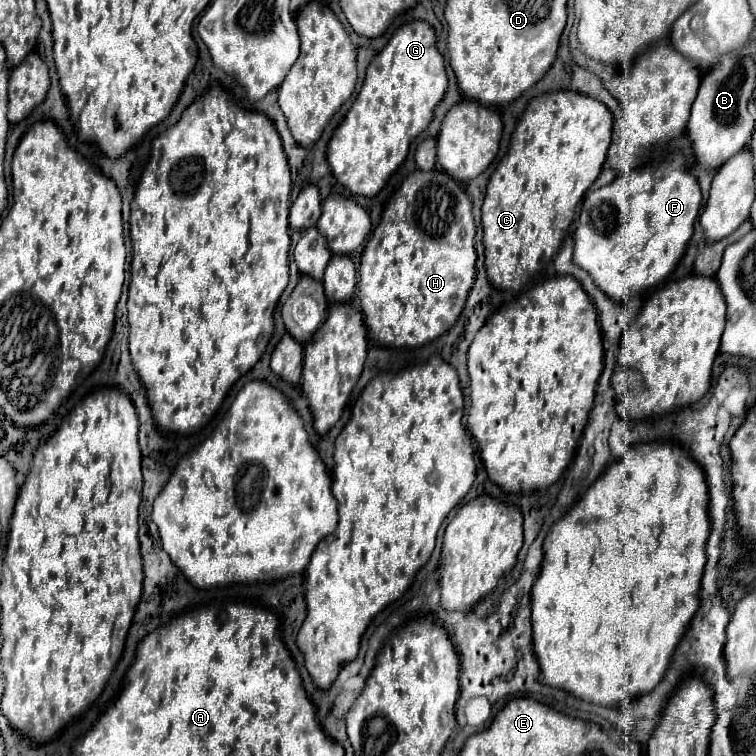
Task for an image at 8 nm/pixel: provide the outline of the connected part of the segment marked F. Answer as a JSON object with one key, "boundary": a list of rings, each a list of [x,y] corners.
{"boundary":[[[676,151],[662,163],[634,169],[628,175],[618,175],[612,183],[592,191],[580,205],[576,233],[576,245],[572,261],[582,267],[608,297],[626,299],[632,293],[640,293],[660,283],[680,261],[684,249],[692,237],[694,221],[700,211],[702,193],[696,177],[686,167],[686,157]]]}

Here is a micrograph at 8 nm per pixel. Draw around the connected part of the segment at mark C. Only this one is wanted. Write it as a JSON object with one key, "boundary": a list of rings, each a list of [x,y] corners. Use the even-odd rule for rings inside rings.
{"boundary":[[[570,89],[548,91],[534,97],[524,109],[512,139],[510,149],[492,173],[486,197],[482,205],[482,227],[484,227],[484,251],[486,251],[486,273],[494,287],[518,291],[524,287],[530,275],[538,273],[542,259],[550,259],[562,245],[564,233],[570,227],[574,211],[596,181],[606,159],[606,151],[612,135],[612,115],[598,99],[576,93]]]}

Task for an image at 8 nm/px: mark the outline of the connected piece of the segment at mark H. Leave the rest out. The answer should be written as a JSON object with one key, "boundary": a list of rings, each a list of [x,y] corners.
{"boundary":[[[442,169],[412,171],[388,201],[378,227],[372,231],[358,271],[358,299],[372,339],[384,347],[420,347],[444,335],[456,323],[476,277],[472,199],[462,183]]]}

